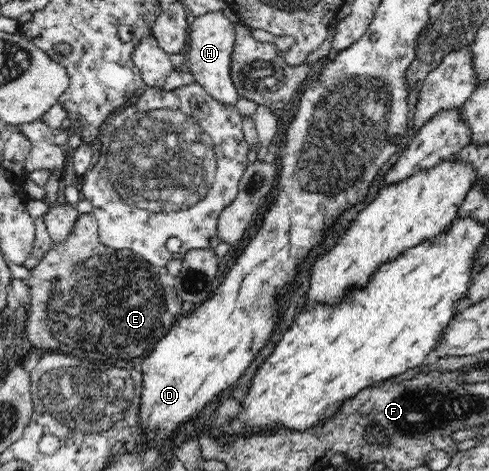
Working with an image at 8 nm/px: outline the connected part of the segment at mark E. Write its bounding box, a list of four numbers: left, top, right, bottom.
[25,212,176,363]

